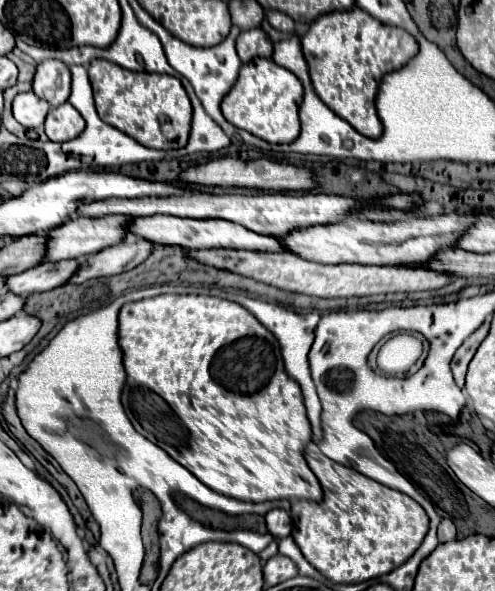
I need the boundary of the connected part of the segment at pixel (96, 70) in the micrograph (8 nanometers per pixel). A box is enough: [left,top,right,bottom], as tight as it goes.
[89,60,191,150]

